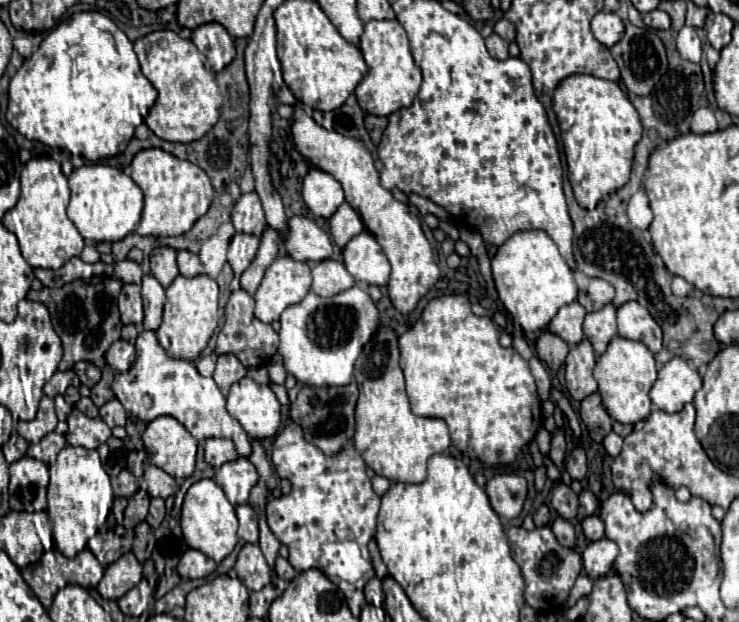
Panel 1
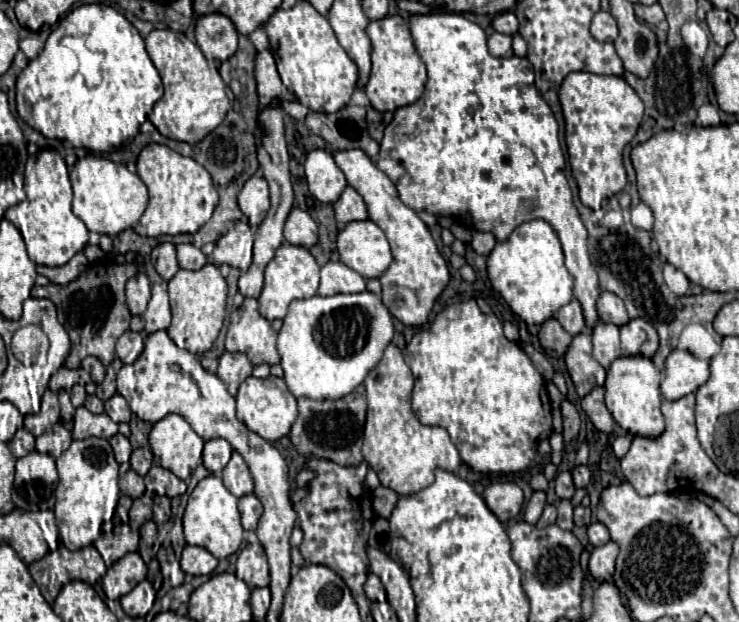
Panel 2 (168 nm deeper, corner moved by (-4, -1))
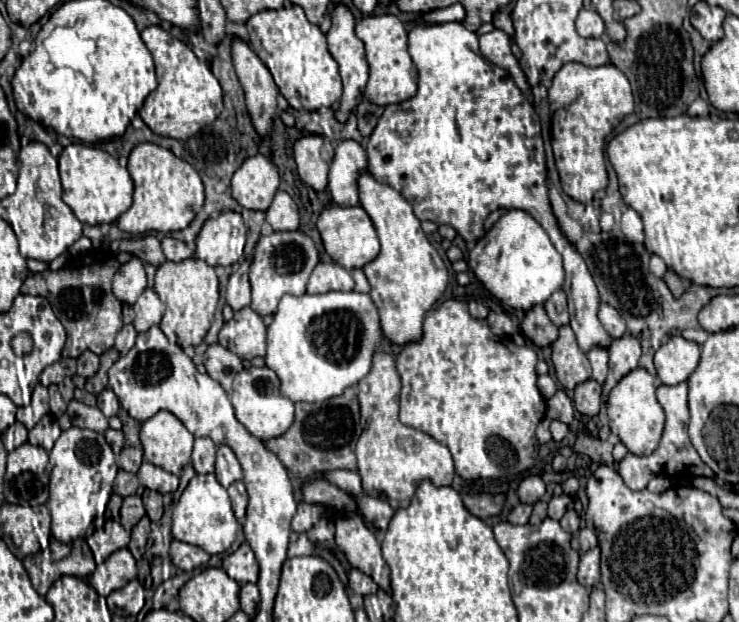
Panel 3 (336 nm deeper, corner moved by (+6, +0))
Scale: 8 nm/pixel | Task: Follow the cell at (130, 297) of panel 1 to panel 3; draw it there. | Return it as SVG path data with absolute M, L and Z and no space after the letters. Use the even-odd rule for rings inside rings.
M132 257L132 261L128 261L126 265L122 265L118 269L118 273L114 275L114 281L112 281L112 289L114 289L114 295L122 303L126 303L126 305L136 303L136 299L146 289L146 273L144 273L142 261L138 257Z

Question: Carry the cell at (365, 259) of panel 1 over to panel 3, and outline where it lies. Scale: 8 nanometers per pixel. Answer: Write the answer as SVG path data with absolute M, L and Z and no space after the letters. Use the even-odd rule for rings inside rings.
M330 205L328 209L324 209L318 217L318 231L322 235L322 243L326 253L334 259L334 263L342 265L348 271L354 269L362 269L364 265L368 265L370 261L374 261L380 253L380 243L374 231L374 225L370 221L370 217L366 215L366 211L356 205L356 207L338 207L338 205Z

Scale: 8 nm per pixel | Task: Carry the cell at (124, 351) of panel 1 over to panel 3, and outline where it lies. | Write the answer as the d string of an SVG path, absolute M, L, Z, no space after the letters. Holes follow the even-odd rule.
M124 325L120 329L120 333L116 335L114 349L118 349L120 355L126 355L134 347L134 341L136 341L136 329L134 329L134 325Z

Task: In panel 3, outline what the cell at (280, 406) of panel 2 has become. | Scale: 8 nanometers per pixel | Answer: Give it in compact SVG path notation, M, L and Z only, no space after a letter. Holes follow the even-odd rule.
M250 367L234 377L234 393L230 399L236 411L236 419L246 427L248 433L258 437L260 441L280 437L294 421L294 403L286 397L280 397L278 387L280 381L268 367Z

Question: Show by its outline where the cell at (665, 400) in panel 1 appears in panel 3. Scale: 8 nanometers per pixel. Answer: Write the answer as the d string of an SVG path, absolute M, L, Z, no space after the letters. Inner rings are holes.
M672 335L654 355L654 365L662 385L678 385L688 381L700 361L700 345Z

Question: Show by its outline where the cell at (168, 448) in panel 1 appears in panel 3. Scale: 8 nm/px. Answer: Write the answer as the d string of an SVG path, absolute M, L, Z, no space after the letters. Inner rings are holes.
M158 411L144 421L140 441L144 447L144 461L168 473L180 475L182 467L190 463L194 437L170 411Z

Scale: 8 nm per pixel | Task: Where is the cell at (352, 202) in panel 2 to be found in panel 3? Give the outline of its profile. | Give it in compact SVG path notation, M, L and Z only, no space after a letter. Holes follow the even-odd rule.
M344 141L336 147L336 157L330 165L328 191L332 195L332 203L340 207L358 205L358 187L356 179L360 171L366 171L368 161L360 143Z

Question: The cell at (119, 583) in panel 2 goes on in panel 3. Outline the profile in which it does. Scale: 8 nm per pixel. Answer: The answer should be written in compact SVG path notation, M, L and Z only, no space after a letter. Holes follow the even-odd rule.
M118 549L102 565L96 567L90 583L100 595L106 597L108 593L120 589L134 577L136 577L136 561L132 553L128 549Z

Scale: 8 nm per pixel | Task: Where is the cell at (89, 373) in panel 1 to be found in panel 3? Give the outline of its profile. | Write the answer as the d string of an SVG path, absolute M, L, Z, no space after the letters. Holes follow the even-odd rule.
M84 351L78 357L78 375L88 379L98 371L98 355L94 355L92 351Z

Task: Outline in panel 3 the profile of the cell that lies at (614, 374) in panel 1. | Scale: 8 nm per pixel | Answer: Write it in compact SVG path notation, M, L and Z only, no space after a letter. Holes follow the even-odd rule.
M636 367L630 373L626 373L608 393L606 409L610 417L610 429L634 455L650 455L658 447L664 429L664 413L654 395L656 385L658 385L656 377L652 377L644 367Z

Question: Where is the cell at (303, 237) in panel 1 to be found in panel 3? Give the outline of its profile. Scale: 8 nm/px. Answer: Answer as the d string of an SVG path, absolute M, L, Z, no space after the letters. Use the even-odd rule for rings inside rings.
M284 191L276 193L270 209L266 211L266 219L274 231L296 231L300 227L298 207Z

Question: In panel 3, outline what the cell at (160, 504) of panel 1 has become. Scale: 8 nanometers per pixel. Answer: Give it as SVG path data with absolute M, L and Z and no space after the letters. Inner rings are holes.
M144 491L142 495L144 499L144 507L146 507L146 515L150 517L150 521L160 521L162 517L162 495L156 493L156 491Z

